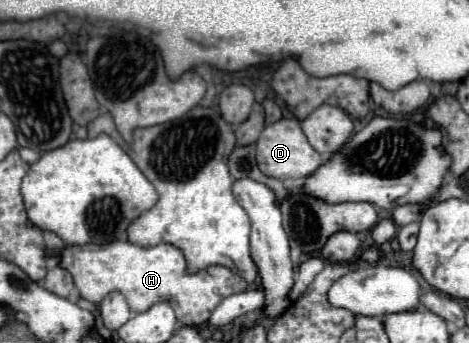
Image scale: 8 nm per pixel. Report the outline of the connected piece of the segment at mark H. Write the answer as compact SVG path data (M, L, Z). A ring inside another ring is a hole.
M113 241L105 245L69 245L61 253L63 269L67 269L73 275L75 287L79 289L81 297L99 303L107 293L119 291L127 299L131 311L143 313L155 303L169 303L179 319L181 325L197 327L209 319L209 313L227 297L233 293L241 293L247 289L247 283L243 277L233 273L231 269L223 265L211 265L205 271L187 273L187 263L183 253L169 245L161 243L155 247L137 247L129 241Z

